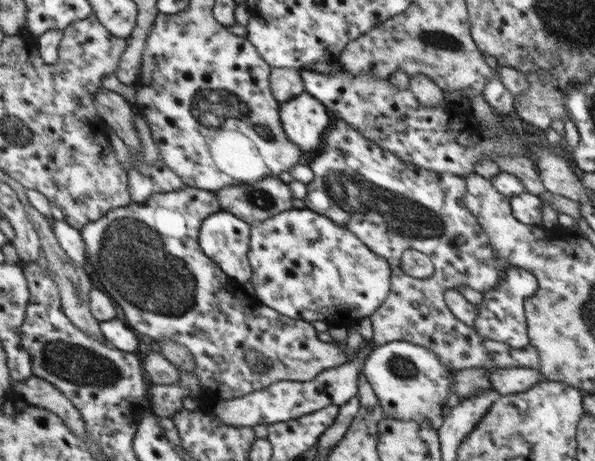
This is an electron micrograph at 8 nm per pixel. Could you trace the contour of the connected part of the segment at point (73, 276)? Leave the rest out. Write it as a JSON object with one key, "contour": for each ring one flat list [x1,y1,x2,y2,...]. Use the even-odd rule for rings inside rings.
{"contour":[[26,205,26,212,28,212,28,216,32,220,32,226,36,228,36,234,40,238,41,248,48,261,48,270,54,276,55,283,58,284,59,294,62,296,63,311,66,312,67,318,80,330,83,330,92,337,96,337,96,339,100,339,100,341,107,342,103,336,102,325,91,314,90,295,93,290,93,284,89,272,85,271,85,268,81,268,74,259,66,254,63,247,59,246,58,239,55,237,53,229,50,227,50,223,46,220,45,215,36,210,32,205]]}

